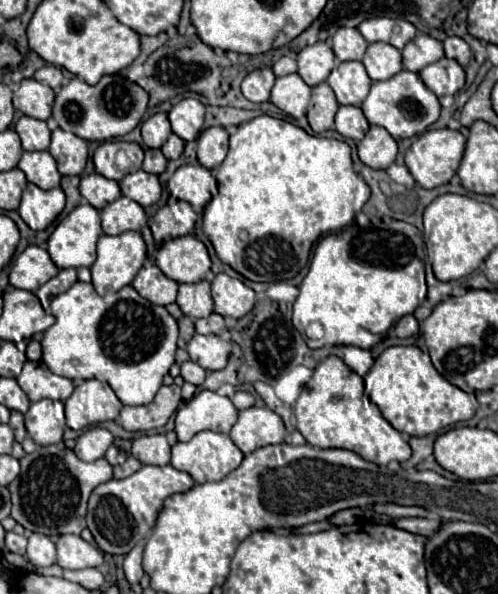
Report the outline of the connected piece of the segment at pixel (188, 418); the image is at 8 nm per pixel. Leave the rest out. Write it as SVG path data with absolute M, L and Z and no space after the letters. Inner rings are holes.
M202 389L176 413L178 441L190 441L200 431L228 433L238 419L238 409L228 397Z

